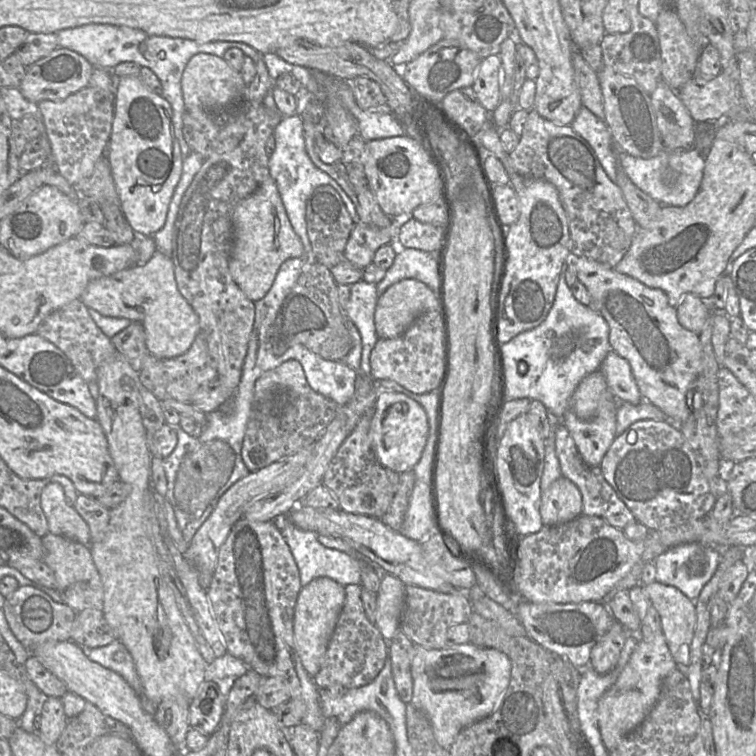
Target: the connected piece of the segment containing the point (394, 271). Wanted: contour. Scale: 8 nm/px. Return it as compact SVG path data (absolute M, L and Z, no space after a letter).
M397 241L390 243L397 255L386 270L383 279L376 284L378 296L391 285L403 279L416 279L429 286L437 297L442 298L444 285L444 267L441 248L435 252L405 248Z

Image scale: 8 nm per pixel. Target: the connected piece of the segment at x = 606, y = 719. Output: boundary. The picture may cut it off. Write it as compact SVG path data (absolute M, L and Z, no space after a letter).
M663 632L651 640L637 642L634 652L615 683L599 697L598 727L602 741L609 753L616 748L623 737L645 720L659 698L664 679L675 668L676 661Z

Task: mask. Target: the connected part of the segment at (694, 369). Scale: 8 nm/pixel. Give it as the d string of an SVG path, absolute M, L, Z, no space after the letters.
M571 255L568 258L568 267L574 267L578 280L587 288L593 301L588 306L606 320L612 351L630 364L644 400L663 411L674 425L684 423L690 415L687 394L702 372L703 348L698 334L680 325L676 307L669 303L667 294L661 289L647 287L638 280L587 257Z

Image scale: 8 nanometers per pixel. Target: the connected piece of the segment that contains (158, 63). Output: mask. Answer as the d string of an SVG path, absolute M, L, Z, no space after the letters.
M87 24L63 29L55 33L55 35L57 38L57 45L60 48L66 48L80 54L94 67L111 70L121 62L134 62L155 73L162 85L161 96L171 105L172 132L180 146L183 156L188 154L188 147L183 134L185 104L181 89L181 77L190 58L198 53L206 53L223 58L225 52L230 48L241 50L253 61L261 59L263 55L249 45L241 42L213 41L199 43L183 38L149 35L139 29L110 24Z

